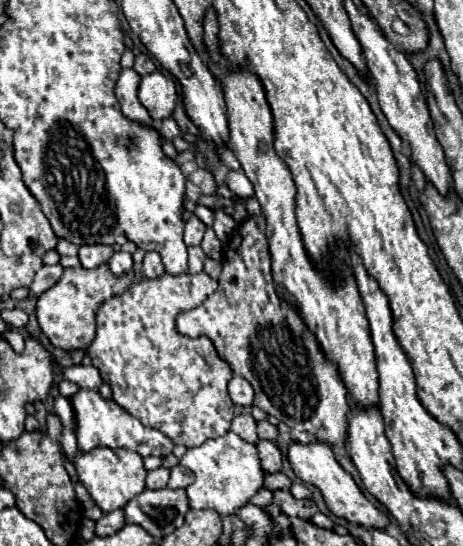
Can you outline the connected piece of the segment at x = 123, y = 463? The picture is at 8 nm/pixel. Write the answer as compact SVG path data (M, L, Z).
M93 448L89 452L77 452L75 468L79 474L81 484L87 488L93 502L107 514L117 508L123 508L133 496L141 494L145 490L145 474L143 458L127 448Z

